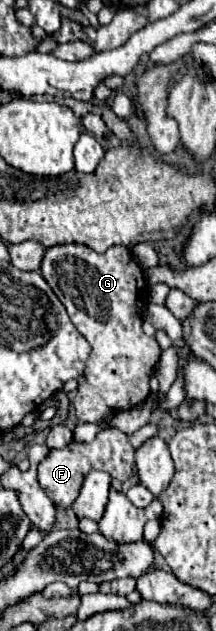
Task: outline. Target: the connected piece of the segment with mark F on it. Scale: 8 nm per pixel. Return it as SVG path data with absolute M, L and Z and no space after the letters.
M111 427L99 431L91 443L79 443L73 439L65 449L51 449L47 457L39 463L39 483L55 505L71 507L71 503L79 495L85 475L93 469L105 471L111 477L117 477L119 481L127 481L135 469L135 449L129 443L129 435Z

